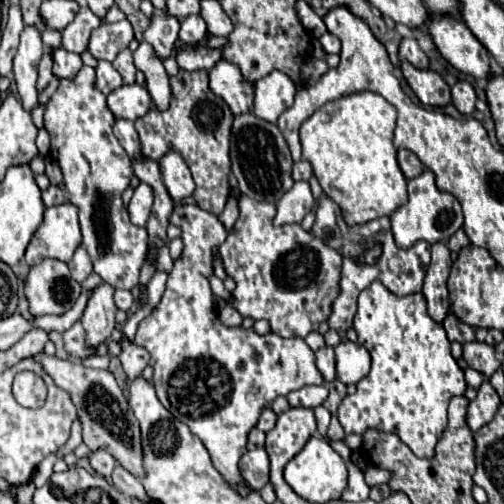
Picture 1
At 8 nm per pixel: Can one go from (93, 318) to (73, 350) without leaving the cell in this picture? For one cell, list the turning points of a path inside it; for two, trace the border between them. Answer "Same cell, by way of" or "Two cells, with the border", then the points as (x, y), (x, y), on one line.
Two cells, with the border (80, 320), (87, 333), (88, 345), (98, 348)

